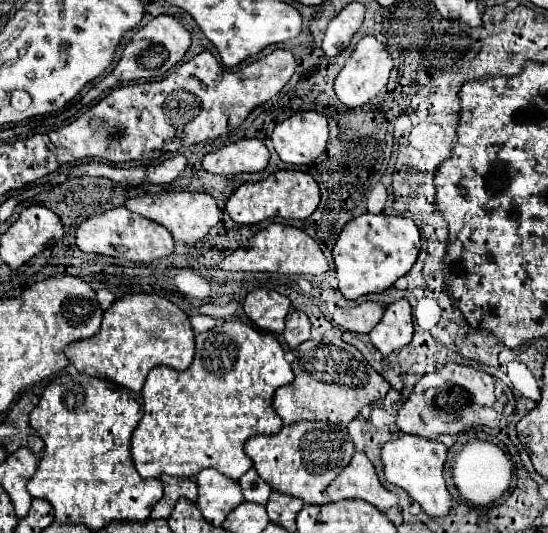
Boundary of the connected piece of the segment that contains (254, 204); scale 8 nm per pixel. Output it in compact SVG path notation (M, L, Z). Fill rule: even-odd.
M285 169L269 175L259 183L243 183L227 201L227 213L233 221L243 225L255 225L269 217L289 217L289 219L307 219L319 205L319 185L317 181L303 171Z

